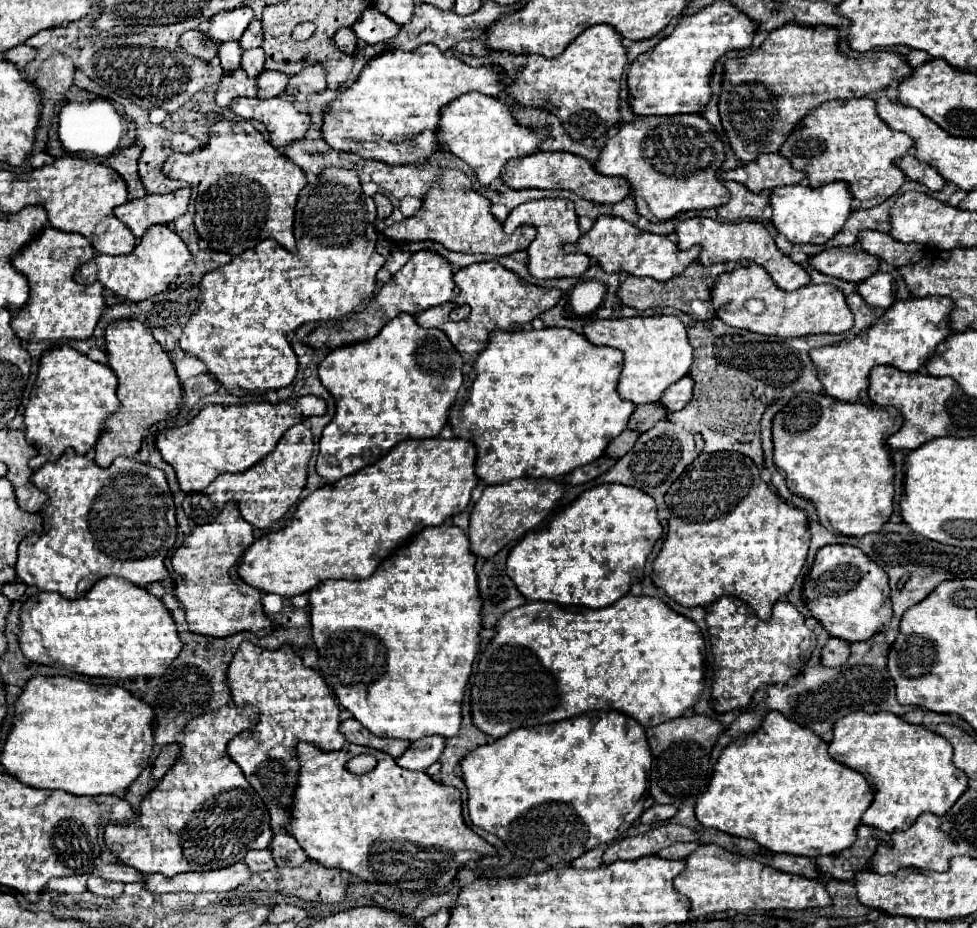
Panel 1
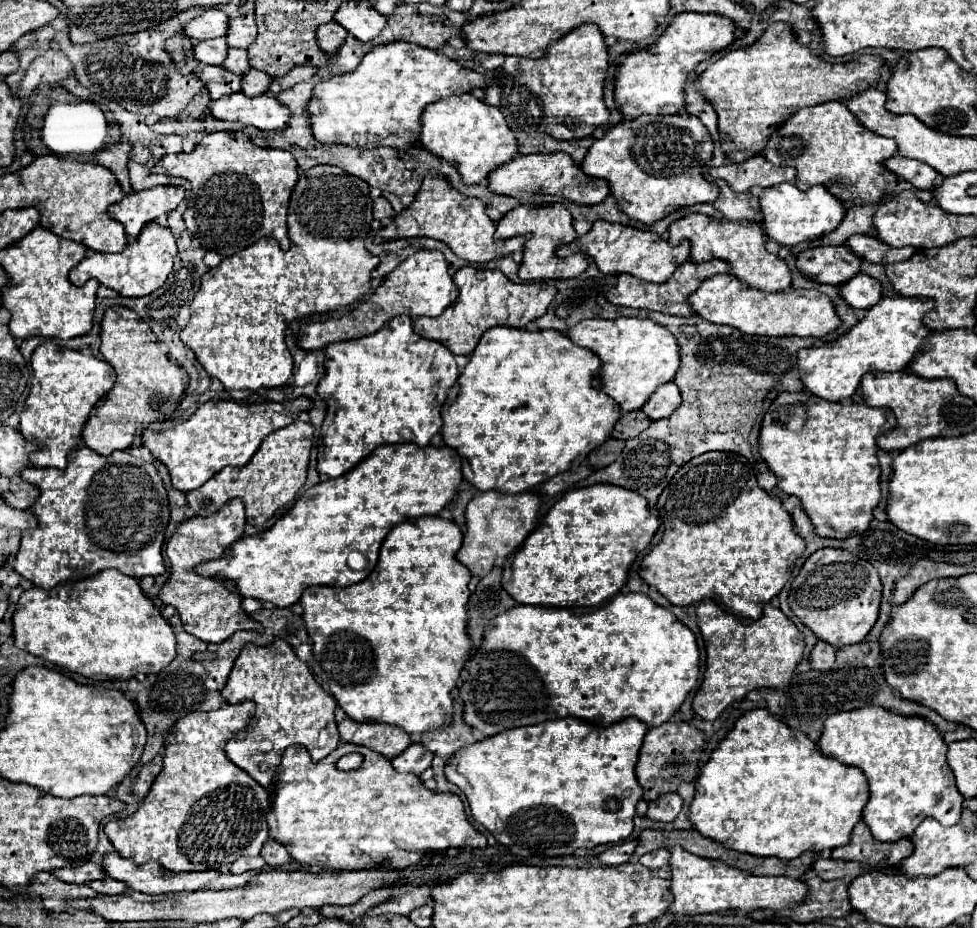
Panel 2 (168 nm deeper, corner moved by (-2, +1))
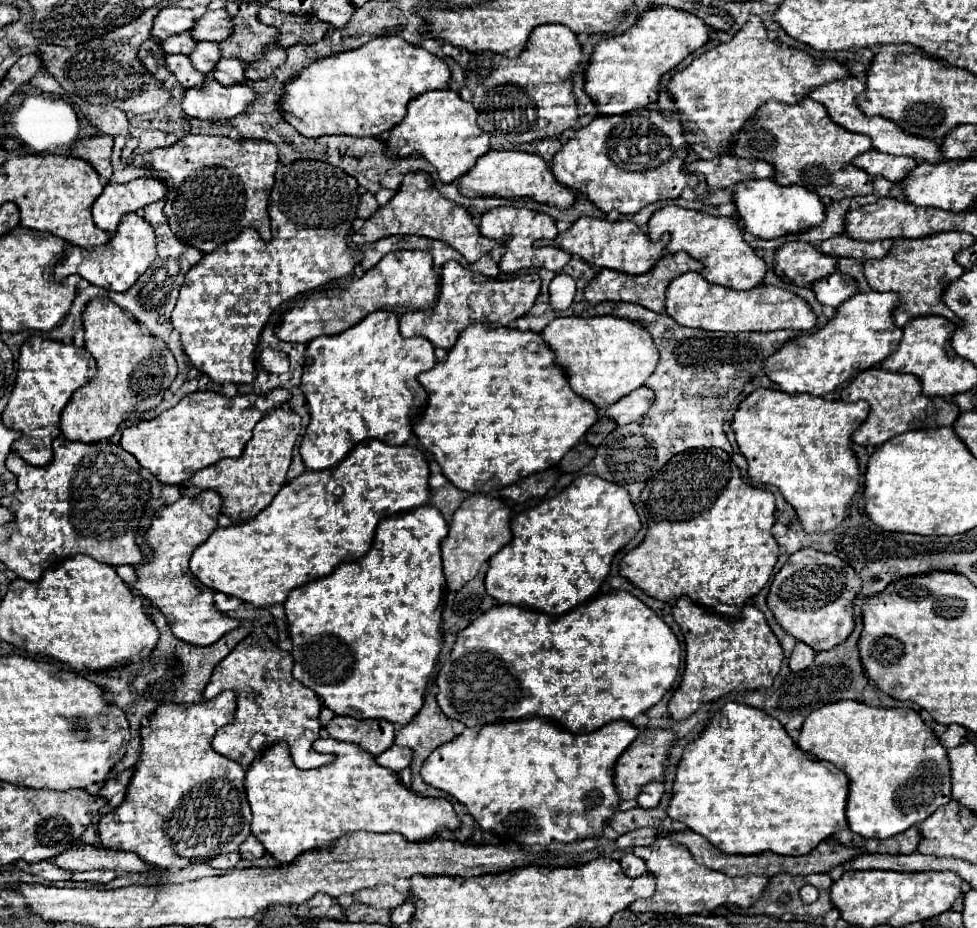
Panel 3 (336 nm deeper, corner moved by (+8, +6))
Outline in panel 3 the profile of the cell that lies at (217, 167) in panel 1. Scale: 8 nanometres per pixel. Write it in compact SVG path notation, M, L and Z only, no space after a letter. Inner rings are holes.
M184 136L174 146L156 148L138 156L138 166L166 170L172 176L176 198L168 198L164 206L164 214L168 218L170 230L174 236L188 246L198 248L200 252L208 254L220 244L234 240L242 228L254 228L262 240L270 240L270 216L268 216L268 194L272 190L274 172L278 166L278 148L266 140L252 140L240 138L230 140L226 136Z

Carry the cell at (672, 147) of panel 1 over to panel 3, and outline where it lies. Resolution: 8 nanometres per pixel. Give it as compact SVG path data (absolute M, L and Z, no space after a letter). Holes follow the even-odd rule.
M676 114L596 116L560 148L550 162L550 170L562 186L576 190L604 214L618 210L628 216L650 202L678 198L684 188L696 188L698 178L684 168L686 154L688 144Z

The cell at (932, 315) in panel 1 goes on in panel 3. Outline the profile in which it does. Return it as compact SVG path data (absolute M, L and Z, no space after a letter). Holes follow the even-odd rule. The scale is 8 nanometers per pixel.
M860 292L836 308L834 318L822 330L800 334L774 352L764 362L764 374L786 394L822 396L842 382L868 370L888 358L900 344L902 330L892 322L892 310L898 304L894 292Z

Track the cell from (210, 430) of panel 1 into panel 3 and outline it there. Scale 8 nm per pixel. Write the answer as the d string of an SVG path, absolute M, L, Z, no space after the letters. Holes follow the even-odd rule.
M276 388L268 394L222 396L216 392L192 392L174 408L162 412L154 420L142 420L122 430L120 446L136 456L142 468L150 470L162 484L182 484L196 470L212 466L222 458L238 458L252 438L252 428L274 408L280 408L290 392Z

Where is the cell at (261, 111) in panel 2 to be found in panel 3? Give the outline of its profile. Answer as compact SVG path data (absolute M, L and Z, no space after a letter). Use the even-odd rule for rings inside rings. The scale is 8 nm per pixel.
M208 74L208 84L204 84L204 88L184 90L182 110L192 118L224 122L242 114L252 100L254 90L248 84L222 86Z

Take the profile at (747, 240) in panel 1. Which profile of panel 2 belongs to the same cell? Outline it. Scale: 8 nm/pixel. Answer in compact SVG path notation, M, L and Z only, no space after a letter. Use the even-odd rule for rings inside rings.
M690 213L670 225L670 245L678 245L682 239L690 239L692 251L690 259L694 263L704 263L710 259L724 259L730 263L730 273L742 279L746 285L762 291L786 291L792 287L792 271L784 259L766 251L764 231L754 221L716 221L700 213Z

